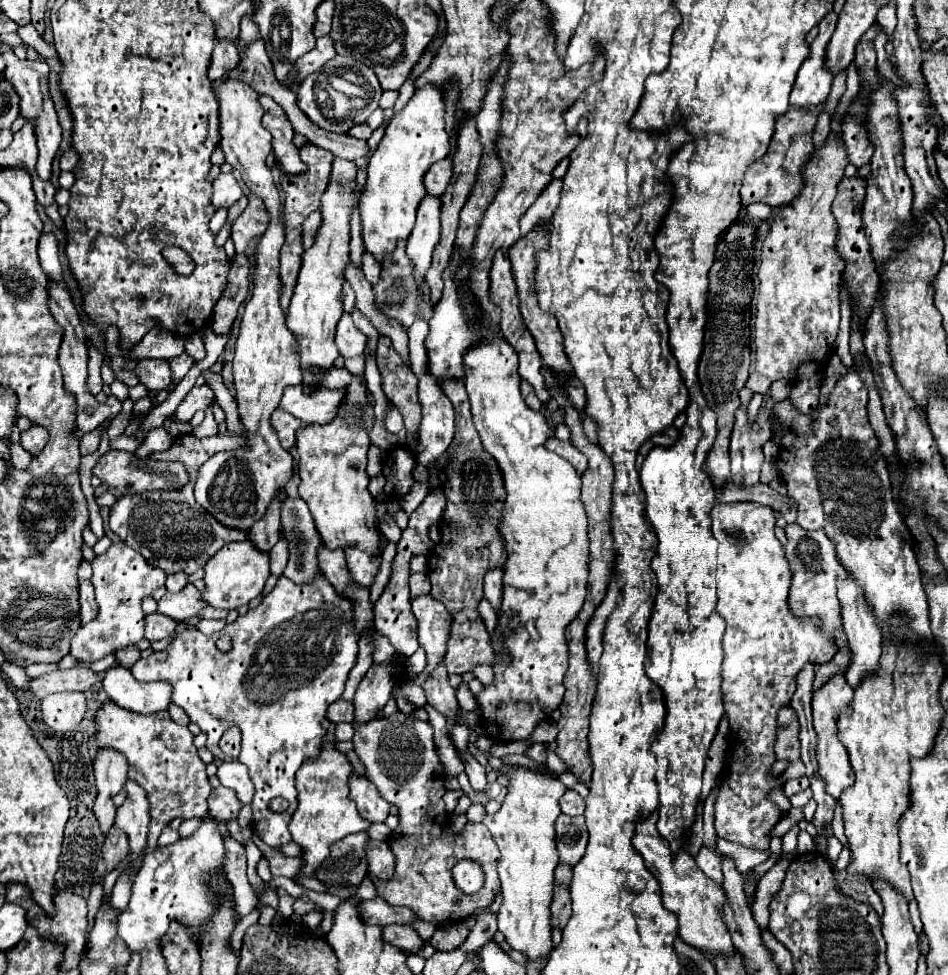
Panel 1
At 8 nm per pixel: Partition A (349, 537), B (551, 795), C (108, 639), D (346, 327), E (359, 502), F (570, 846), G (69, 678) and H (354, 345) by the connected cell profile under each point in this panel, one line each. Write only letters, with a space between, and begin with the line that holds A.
A E
B
C
D H
F
G

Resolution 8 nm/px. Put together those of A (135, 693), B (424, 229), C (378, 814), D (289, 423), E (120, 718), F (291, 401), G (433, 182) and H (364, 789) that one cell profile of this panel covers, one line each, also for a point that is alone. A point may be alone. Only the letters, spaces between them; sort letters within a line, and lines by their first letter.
A
B
C H
D
E
F
G

